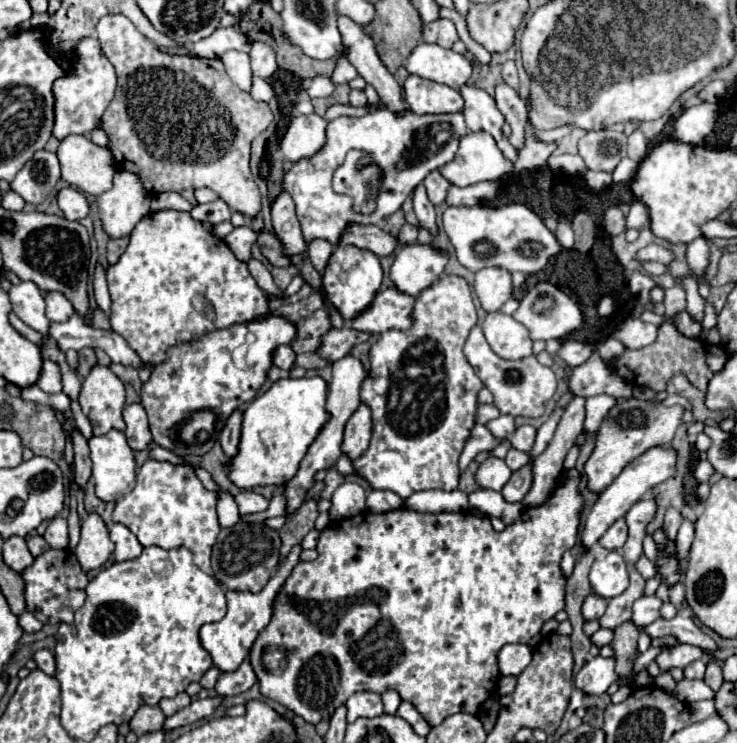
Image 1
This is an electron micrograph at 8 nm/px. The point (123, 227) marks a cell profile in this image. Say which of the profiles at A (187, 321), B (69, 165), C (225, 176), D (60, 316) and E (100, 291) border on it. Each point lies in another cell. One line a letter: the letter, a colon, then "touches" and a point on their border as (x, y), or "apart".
A: touches (138, 222)
B: touches (110, 188)
C: touches (139, 178)
D: apart
E: apart

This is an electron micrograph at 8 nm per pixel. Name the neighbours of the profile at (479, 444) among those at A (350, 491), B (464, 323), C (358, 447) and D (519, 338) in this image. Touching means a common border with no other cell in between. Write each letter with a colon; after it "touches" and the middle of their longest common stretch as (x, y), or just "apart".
A: apart
B: touches (467, 440)
C: apart
D: apart

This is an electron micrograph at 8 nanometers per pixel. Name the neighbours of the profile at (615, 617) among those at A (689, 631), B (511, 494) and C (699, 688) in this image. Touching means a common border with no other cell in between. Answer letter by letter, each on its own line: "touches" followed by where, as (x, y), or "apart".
A: apart
B: apart
C: apart

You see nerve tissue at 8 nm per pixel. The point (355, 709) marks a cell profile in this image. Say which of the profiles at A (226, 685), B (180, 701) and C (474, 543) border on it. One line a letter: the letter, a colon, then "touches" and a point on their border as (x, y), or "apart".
A: apart
B: apart
C: touches (362, 690)

